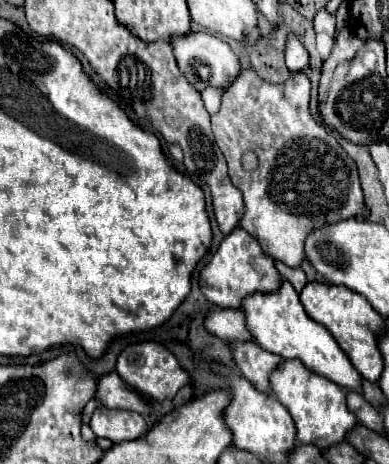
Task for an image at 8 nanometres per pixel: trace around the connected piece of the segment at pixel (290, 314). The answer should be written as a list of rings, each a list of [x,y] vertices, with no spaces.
[[[287,280],[283,282],[283,288],[275,294],[247,296],[241,308],[247,314],[249,330],[253,332],[257,344],[263,350],[273,352],[283,360],[301,360],[307,370],[323,374],[323,378],[335,382],[339,388],[349,392],[361,392],[361,374],[355,368],[351,368],[351,362],[347,360],[345,352],[337,346],[331,332],[307,316],[299,302],[299,294]]]

